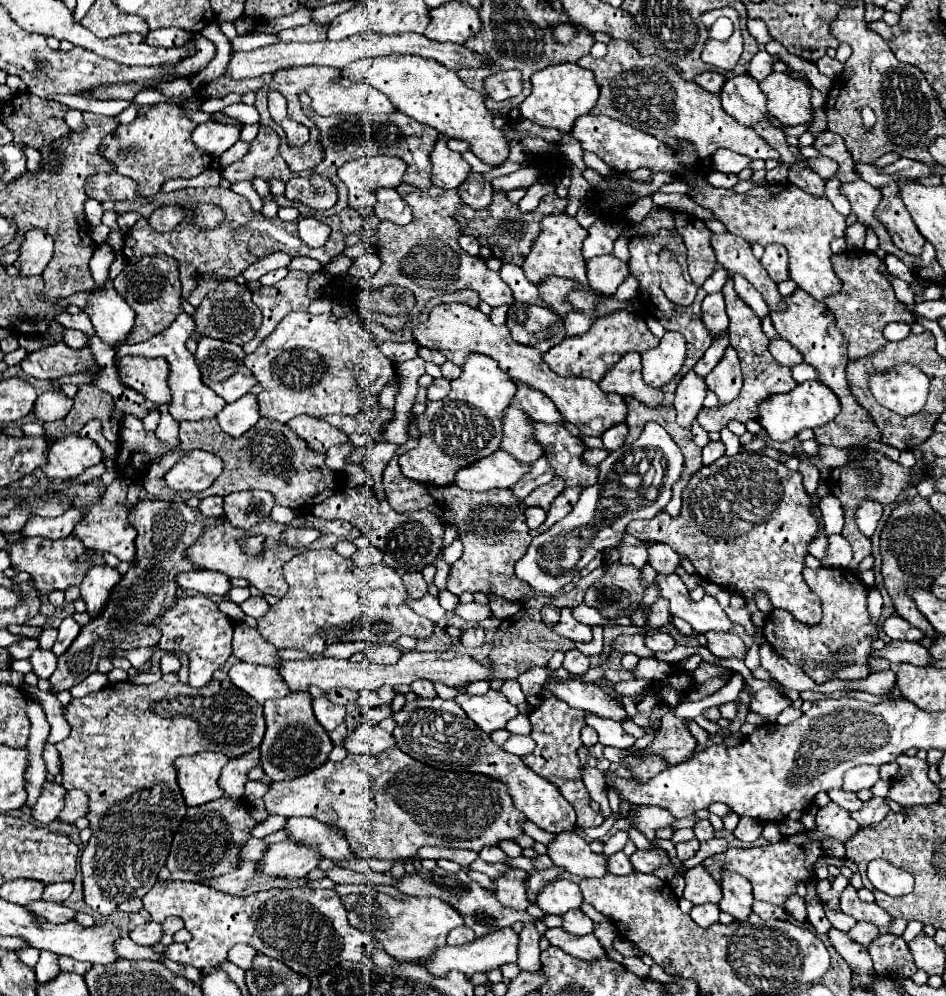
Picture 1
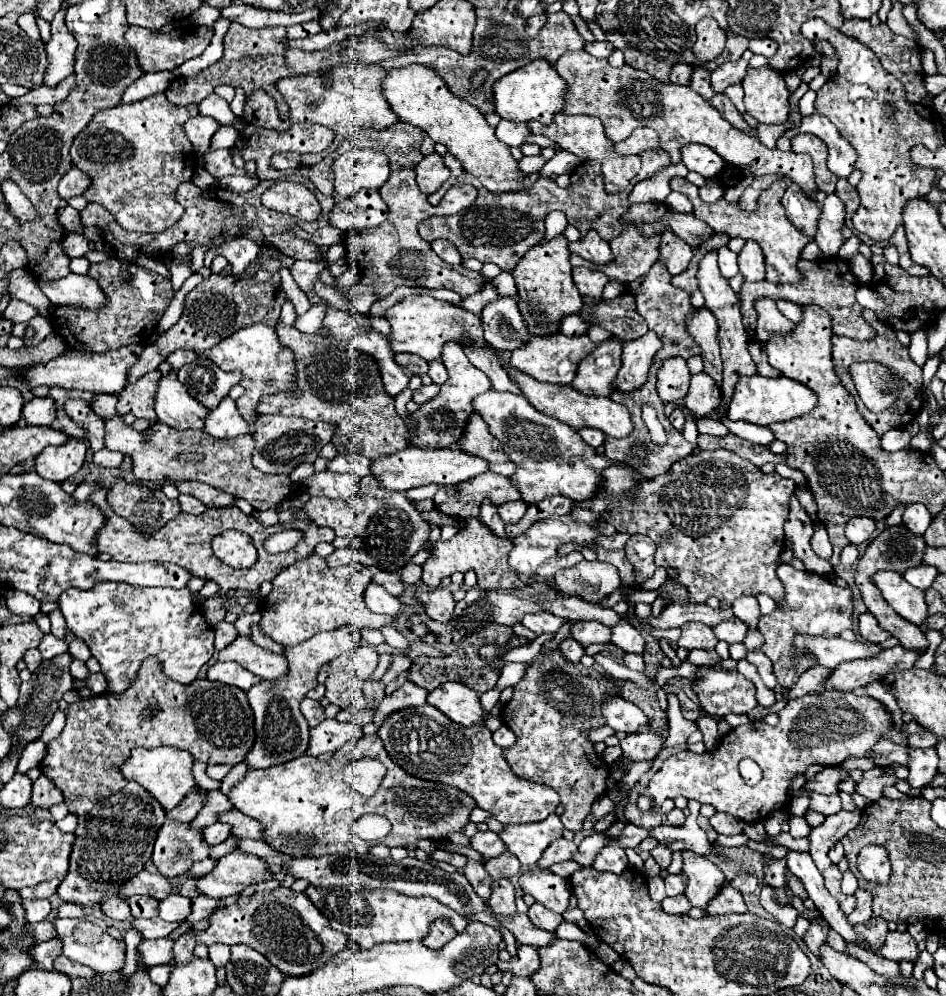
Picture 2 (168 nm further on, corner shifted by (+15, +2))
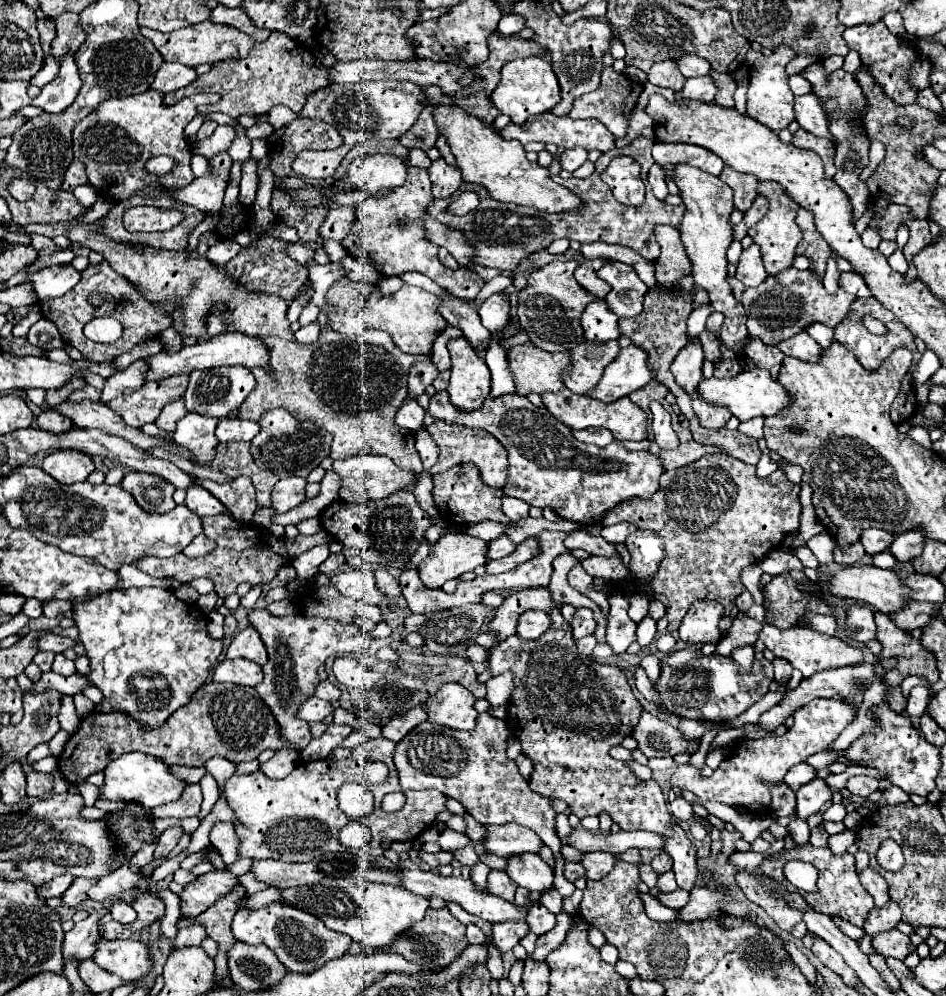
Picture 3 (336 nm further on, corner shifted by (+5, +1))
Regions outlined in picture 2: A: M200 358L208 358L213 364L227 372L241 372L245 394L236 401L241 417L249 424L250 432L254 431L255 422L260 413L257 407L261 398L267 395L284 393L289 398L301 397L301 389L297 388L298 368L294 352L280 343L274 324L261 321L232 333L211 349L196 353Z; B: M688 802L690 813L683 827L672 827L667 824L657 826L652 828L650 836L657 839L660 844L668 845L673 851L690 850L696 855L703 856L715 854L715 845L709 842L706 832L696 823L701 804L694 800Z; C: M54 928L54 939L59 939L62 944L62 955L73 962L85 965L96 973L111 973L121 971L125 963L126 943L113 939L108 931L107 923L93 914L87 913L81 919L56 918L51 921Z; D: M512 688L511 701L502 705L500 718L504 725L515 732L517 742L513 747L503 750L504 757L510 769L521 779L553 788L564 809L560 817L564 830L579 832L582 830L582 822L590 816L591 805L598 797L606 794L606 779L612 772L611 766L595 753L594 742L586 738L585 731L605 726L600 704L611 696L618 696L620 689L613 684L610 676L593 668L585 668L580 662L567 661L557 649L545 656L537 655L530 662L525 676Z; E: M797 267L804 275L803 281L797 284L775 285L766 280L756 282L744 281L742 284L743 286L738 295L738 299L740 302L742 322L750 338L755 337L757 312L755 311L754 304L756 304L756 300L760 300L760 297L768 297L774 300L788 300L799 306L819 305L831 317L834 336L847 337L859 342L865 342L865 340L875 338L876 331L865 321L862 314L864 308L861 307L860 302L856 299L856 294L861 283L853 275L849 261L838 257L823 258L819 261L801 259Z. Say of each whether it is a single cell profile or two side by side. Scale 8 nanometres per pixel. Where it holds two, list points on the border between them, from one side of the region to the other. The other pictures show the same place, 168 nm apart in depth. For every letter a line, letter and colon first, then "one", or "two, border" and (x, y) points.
A: one
B: one
C: one
D: one
E: one

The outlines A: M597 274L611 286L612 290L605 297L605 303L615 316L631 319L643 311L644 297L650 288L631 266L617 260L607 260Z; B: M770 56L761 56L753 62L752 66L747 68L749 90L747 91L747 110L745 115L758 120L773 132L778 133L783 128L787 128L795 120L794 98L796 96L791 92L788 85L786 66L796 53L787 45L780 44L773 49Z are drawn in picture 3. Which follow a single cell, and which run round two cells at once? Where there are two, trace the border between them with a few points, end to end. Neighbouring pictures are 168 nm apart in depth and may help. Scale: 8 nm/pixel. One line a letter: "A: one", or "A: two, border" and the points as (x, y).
A: one
B: one

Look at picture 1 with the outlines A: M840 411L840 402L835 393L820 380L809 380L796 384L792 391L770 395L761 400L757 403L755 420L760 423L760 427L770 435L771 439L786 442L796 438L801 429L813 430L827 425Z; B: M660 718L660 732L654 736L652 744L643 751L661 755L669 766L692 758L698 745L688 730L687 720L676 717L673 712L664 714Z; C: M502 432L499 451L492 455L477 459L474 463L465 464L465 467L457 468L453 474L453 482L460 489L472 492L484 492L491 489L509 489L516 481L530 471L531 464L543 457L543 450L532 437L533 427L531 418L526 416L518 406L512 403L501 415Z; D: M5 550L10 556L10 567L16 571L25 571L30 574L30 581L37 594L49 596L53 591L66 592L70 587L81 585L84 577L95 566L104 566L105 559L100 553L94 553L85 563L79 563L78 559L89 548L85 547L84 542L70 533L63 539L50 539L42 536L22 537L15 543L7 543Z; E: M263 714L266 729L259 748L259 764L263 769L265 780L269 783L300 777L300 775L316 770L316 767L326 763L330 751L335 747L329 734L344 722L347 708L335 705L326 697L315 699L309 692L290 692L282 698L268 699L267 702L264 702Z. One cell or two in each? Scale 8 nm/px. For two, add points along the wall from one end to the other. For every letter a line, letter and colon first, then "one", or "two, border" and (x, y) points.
A: one
B: one
C: two, border (499, 450), (501, 449), (509, 453), (519, 462), (523, 462), (526, 465), (530, 464)
D: one
E: two, border (313, 698), (311, 701), (313, 715), (328, 734)

